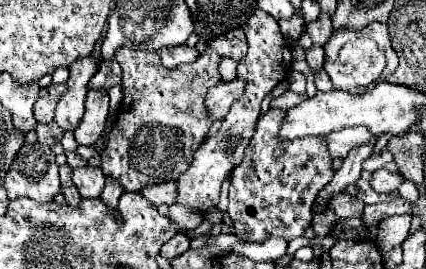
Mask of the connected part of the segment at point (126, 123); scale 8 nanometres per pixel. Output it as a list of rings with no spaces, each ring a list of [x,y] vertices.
[[[211,46],[191,64],[183,64],[175,70],[167,70],[161,66],[157,60],[155,52],[141,52],[141,50],[129,50],[121,48],[115,54],[115,60],[119,62],[123,70],[123,102],[117,112],[117,120],[107,136],[107,148],[101,152],[101,168],[107,176],[113,176],[115,180],[121,182],[123,190],[129,192],[139,192],[141,186],[153,184],[153,182],[167,182],[167,180],[177,180],[187,166],[193,160],[195,150],[201,146],[205,140],[213,120],[209,120],[209,110],[205,108],[205,96],[207,90],[221,84],[221,74],[219,74],[219,64],[223,60],[221,54],[217,54]]]

